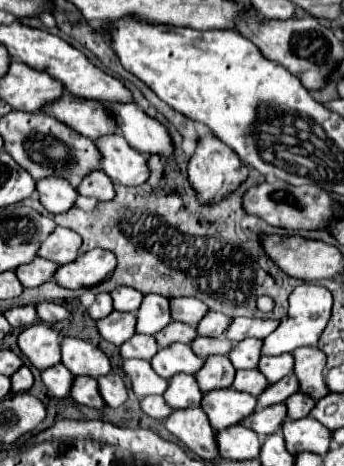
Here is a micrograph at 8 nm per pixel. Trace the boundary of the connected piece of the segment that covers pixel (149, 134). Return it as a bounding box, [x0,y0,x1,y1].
[100,103,174,158]

